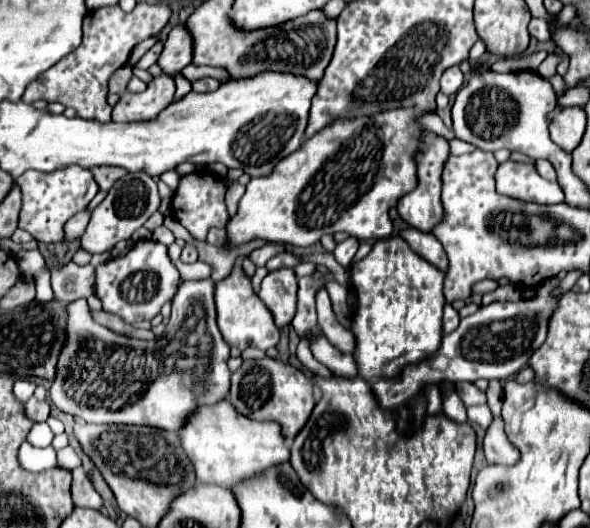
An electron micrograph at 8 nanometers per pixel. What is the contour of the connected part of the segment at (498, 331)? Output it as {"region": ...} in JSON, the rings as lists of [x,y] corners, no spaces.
{"region":[[[550,278],[538,288],[536,300],[492,302],[488,306],[480,306],[476,314],[462,318],[460,326],[444,336],[440,350],[432,354],[428,360],[404,368],[404,372],[396,380],[392,378],[374,382],[372,392],[376,394],[376,400],[380,402],[380,406],[384,406],[384,410],[396,410],[410,398],[414,398],[420,386],[424,386],[426,382],[436,384],[440,380],[474,382],[478,378],[486,380],[514,378],[528,364],[528,358],[532,356],[534,348],[538,348],[546,340],[548,320],[558,304],[558,298],[550,294],[556,286],[558,278]]]}

